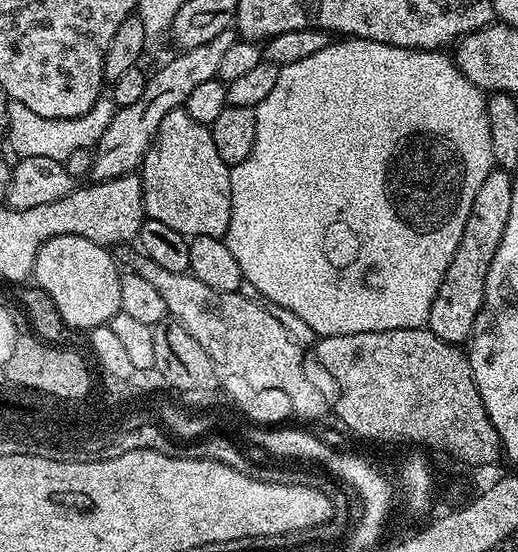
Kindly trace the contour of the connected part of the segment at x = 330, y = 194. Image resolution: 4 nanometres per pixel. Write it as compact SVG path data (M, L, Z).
M361 37L336 39L299 63L281 65L274 91L270 91L270 95L255 108L254 147L242 163L230 169L230 227L222 240L230 247L230 255L238 259L244 279L257 288L259 296L265 302L273 301L268 303L277 310L289 309L298 315L316 335L333 337L343 333L418 329L428 324L434 295L438 295L446 267L457 250L470 213L470 203L474 203L482 179L494 171L485 94L462 75L455 60L446 54L427 49L403 49Z

